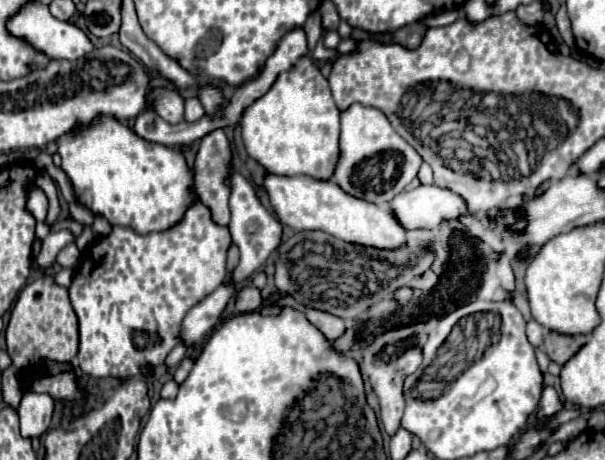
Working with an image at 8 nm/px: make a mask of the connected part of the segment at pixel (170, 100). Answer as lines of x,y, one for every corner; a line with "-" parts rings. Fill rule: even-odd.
155,88
153,90
153,106
155,112
165,122
181,122
183,120
183,98
173,88

